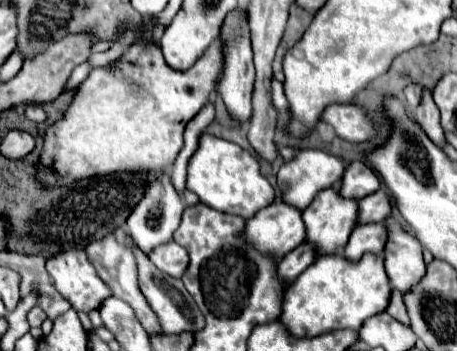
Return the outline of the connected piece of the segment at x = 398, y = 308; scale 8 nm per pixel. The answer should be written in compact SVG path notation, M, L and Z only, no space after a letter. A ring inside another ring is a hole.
M392 289L390 303L388 303L386 311L388 311L394 319L398 319L398 321L402 321L404 325L408 325L408 315L406 315L406 309L404 309L404 303L402 303L402 293L400 293L398 289Z

